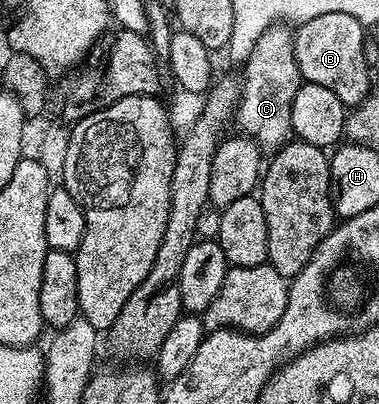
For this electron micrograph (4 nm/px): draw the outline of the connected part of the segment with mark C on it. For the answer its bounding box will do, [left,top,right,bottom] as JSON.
[236,24,303,148]

